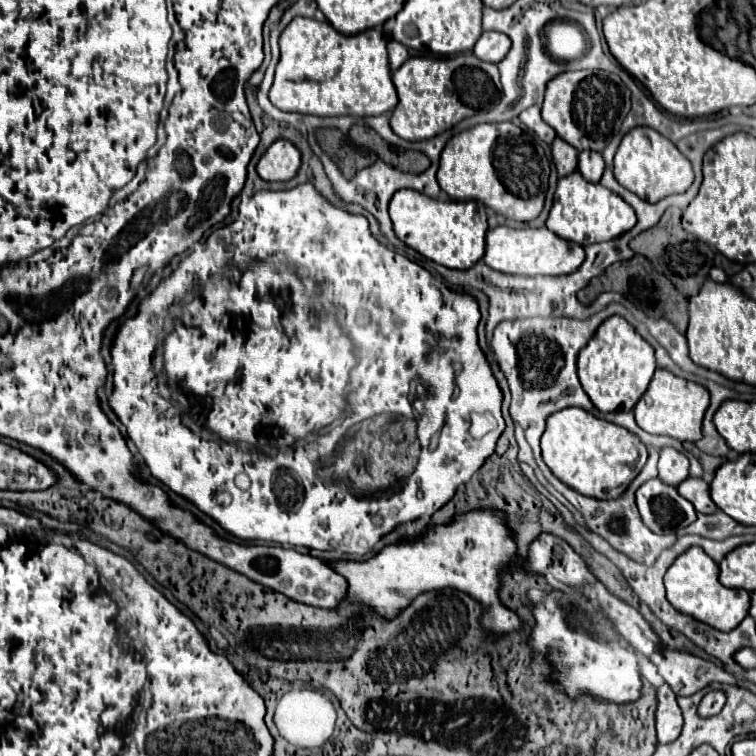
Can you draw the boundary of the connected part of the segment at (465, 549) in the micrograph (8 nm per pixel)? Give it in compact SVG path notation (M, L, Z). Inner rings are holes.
M479 509L466 513L462 517L456 517L456 521L452 525L430 527L428 535L424 535L422 539L416 539L414 543L398 543L398 545L384 547L376 557L368 559L366 563L340 561L340 563L332 563L332 567L348 579L350 589L348 589L346 601L370 603L370 607L374 607L374 611L378 611L382 617L394 617L402 607L406 607L410 603L410 599L414 599L414 595L418 595L422 591L454 587L454 589L466 591L468 595L476 597L486 607L486 611L482 615L482 625L486 629L502 635L502 633L520 629L516 613L504 609L502 603L498 601L498 593L496 593L498 591L498 572L504 566L510 567L515 561L517 561L516 544L512 532L506 525L504 513L491 509Z

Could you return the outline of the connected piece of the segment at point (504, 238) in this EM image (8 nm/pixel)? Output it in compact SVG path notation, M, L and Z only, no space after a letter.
M494 227L486 233L486 253L484 263L500 273L512 275L566 275L576 271L584 261L584 249L572 241L564 241L546 227L534 229L512 229L512 227Z

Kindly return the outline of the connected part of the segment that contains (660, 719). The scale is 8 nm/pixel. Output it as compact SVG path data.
M664 683L656 689L656 733L660 743L672 743L682 731L682 713L676 703L676 695Z

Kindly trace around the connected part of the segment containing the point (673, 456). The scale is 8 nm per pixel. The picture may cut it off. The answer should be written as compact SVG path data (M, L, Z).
M672 447L660 449L660 461L658 461L658 477L664 483L678 485L682 479L688 477L688 459L678 453Z

